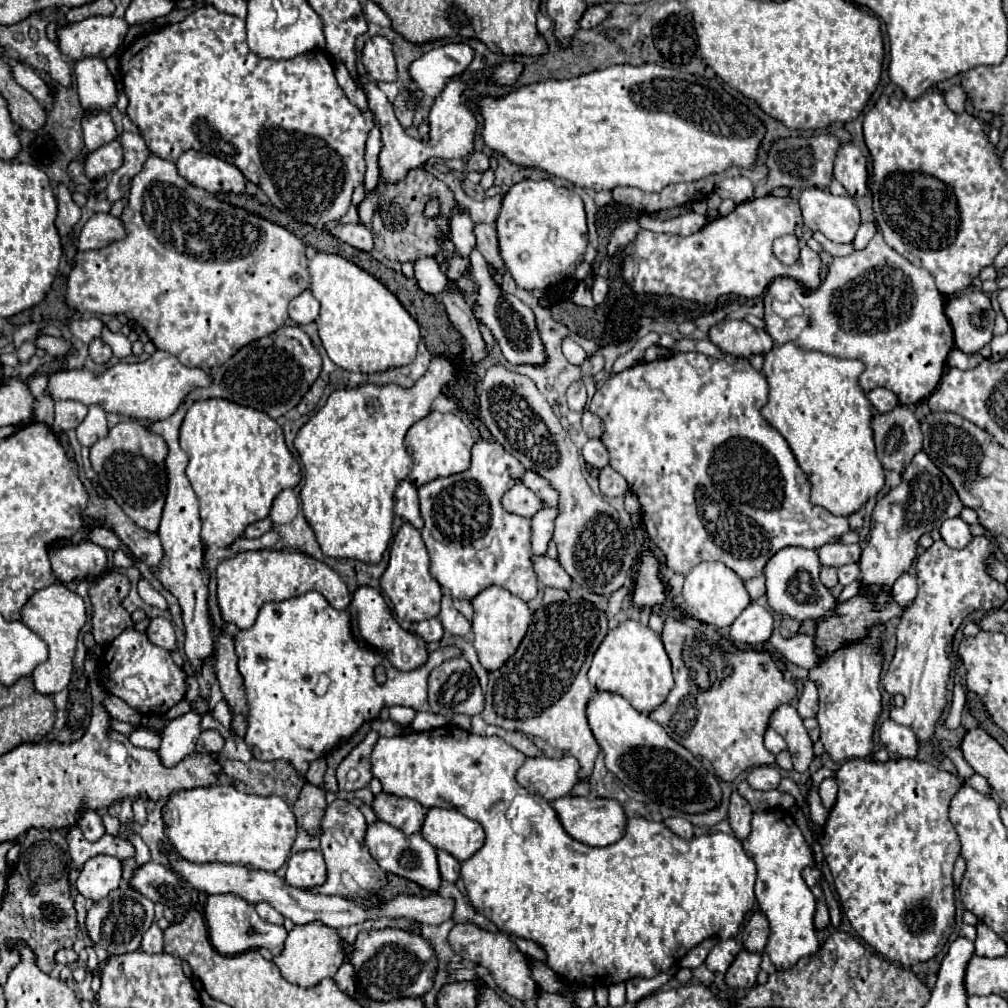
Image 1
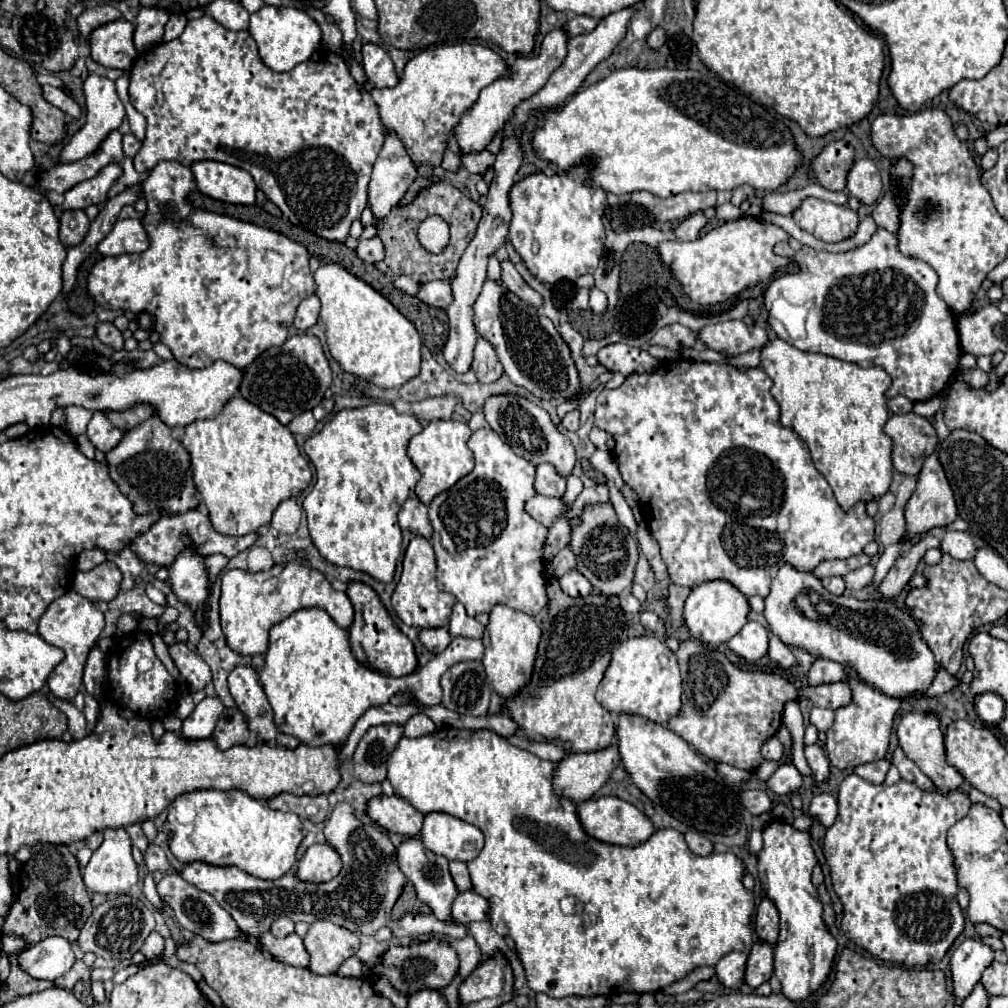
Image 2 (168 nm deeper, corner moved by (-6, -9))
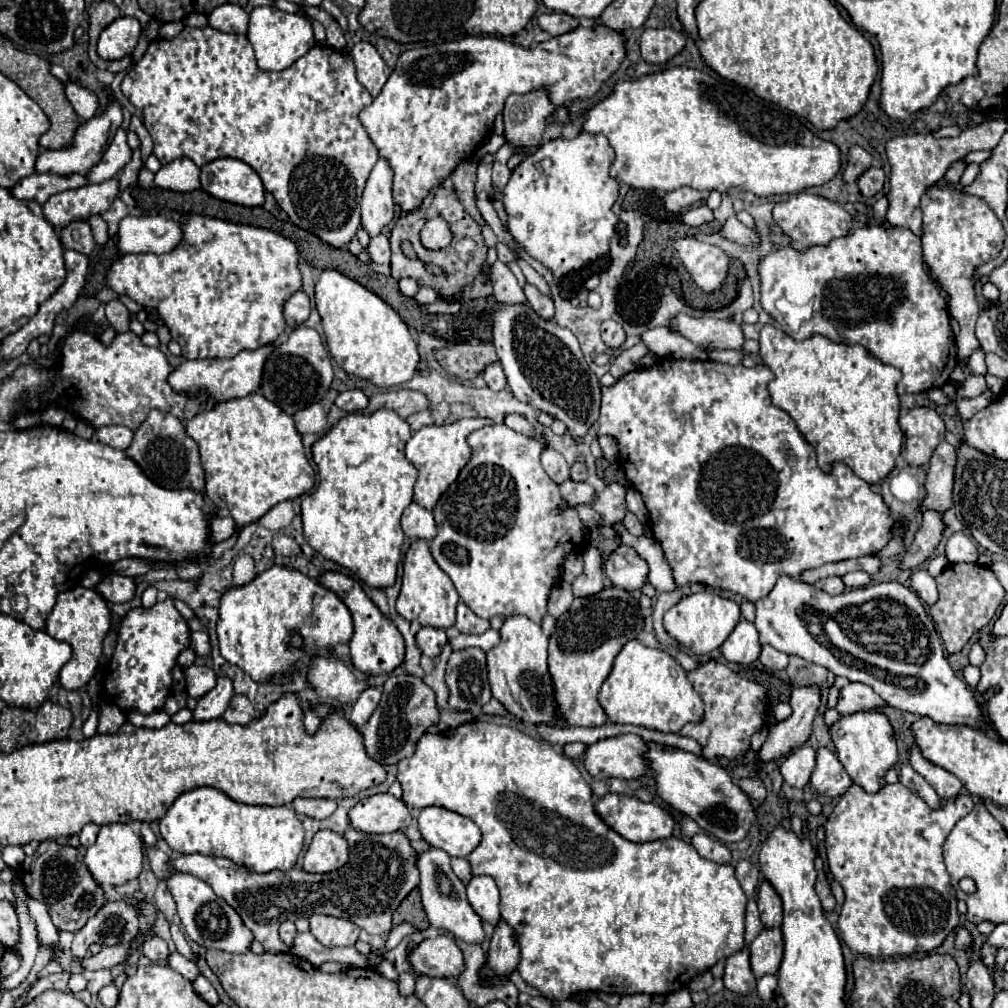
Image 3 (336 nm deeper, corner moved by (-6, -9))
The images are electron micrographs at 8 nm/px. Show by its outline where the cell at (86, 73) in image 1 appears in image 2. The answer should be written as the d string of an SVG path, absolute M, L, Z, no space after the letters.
M90 73L86 83L84 83L84 95L86 95L86 123L84 127L70 137L68 145L60 151L60 163L72 163L72 161L78 161L78 159L84 159L88 157L88 153L94 153L100 143L104 141L104 137L108 137L110 131L118 129L126 111L124 111L124 105L116 93L116 87L114 87L114 81L106 79L106 77L100 77L100 75L94 75Z

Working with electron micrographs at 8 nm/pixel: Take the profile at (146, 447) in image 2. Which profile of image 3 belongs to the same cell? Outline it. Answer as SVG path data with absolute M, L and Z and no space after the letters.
M152 411L148 419L134 431L132 445L124 451L142 473L164 489L190 489L194 493L204 493L204 471L200 467L198 445L186 435L180 419L170 413Z

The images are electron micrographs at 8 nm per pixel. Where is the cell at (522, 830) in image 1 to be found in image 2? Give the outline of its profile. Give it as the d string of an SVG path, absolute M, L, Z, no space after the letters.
M446 727L446 729L438 729L432 735L418 737L418 739L402 737L386 765L388 765L388 779L394 787L394 793L398 797L406 799L416 811L420 811L422 815L432 813L432 811L442 811L442 813L460 817L460 819L476 825L484 833L484 837L486 837L484 849L480 851L480 855L476 859L472 859L468 863L468 871L470 871L470 877L472 877L472 889L490 901L492 929L500 935L508 935L508 931L510 931L510 937L514 939L514 945L516 945L516 957L526 971L526 981L528 981L528 987L532 991L546 993L548 997L556 997L556 999L568 997L568 995L612 997L612 995L618 995L618 993L640 993L640 995L642 993L656 993L656 991L668 987L670 983L686 977L696 967L716 965L716 961L720 961L720 957L724 957L732 951L750 953L750 949L752 949L754 895L752 895L752 891L744 889L744 885L742 885L742 875L746 871L746 865L734 853L712 853L708 857L694 855L688 849L684 835L676 829L658 829L648 841L644 841L636 847L610 845L610 843L602 843L602 841L590 837L582 829L576 803L572 799L560 797L554 791L552 781L554 781L556 763L540 759L534 753L528 753L526 749L514 747L504 737L500 737L498 733L488 731L488 729L470 731L470 729Z

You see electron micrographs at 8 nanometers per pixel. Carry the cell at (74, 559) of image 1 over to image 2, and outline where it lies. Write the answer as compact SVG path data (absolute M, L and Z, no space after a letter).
M106 561L92 571L76 571L74 575L74 591L78 591L82 597L90 601L112 601L122 583L122 573L120 569Z

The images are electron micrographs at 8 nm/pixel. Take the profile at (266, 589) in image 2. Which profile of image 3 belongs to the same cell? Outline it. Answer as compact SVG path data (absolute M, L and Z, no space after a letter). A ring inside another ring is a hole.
M274 565L268 571L256 575L248 585L226 589L226 593L220 599L220 619L218 619L220 655L228 663L238 665L254 681L266 681L276 673L284 673L290 667L294 667L294 663L300 661L302 657L312 655L314 649L320 651L320 649L334 647L336 643L348 643L350 637L352 637L352 615L348 607L340 601L336 593L332 593L330 589L320 585L316 579L310 579L308 575L296 569ZM292 629L302 633L304 643L308 645L304 653L300 653L298 649L288 649L288 639L290 639L288 631Z

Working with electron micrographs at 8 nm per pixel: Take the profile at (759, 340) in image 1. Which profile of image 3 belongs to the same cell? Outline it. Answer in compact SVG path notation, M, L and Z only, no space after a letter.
M680 315L672 321L670 329L678 331L694 345L702 349L742 349L746 337L736 321L712 319L712 317L688 317Z

